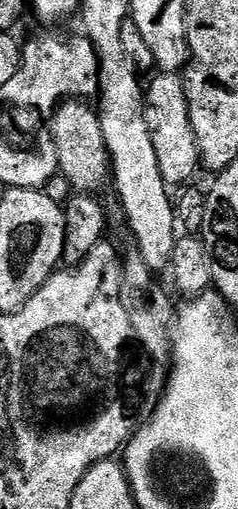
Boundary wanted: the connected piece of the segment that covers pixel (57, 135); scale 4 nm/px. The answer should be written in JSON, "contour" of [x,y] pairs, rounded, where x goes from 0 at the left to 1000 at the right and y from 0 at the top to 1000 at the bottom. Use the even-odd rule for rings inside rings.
{"contour":[[[282,194],[210,224],[206,259],[235,285],[244,338],[261,354],[332,383],[399,383],[471,346],[466,308],[450,301],[416,226],[349,194]],[[374,206],[374,208],[366,208]],[[366,230],[366,238],[349,238]]]}

